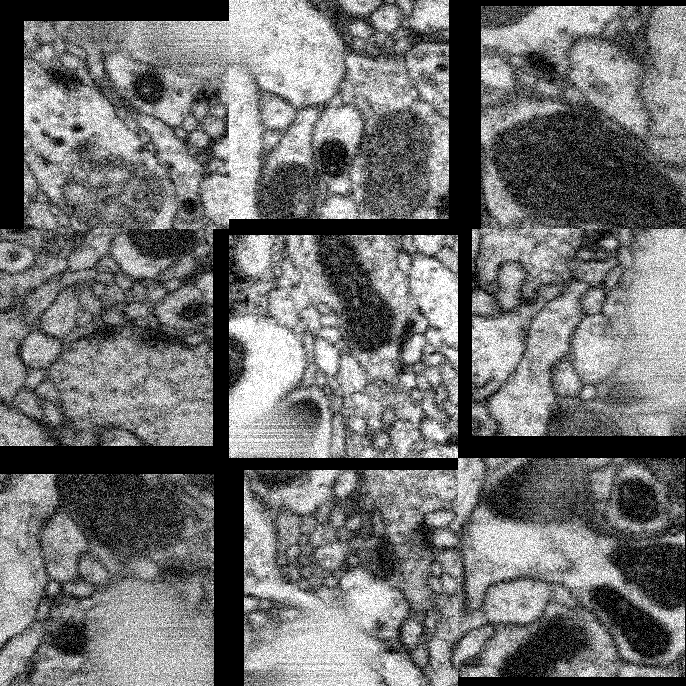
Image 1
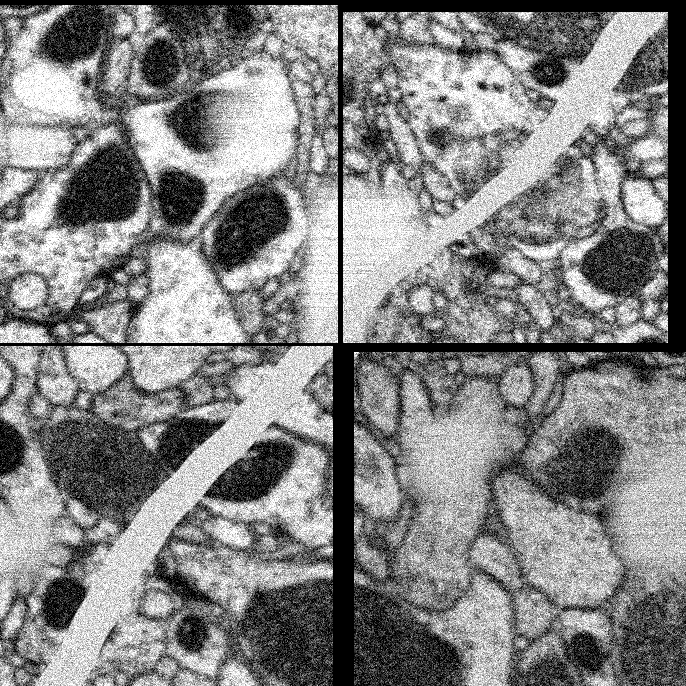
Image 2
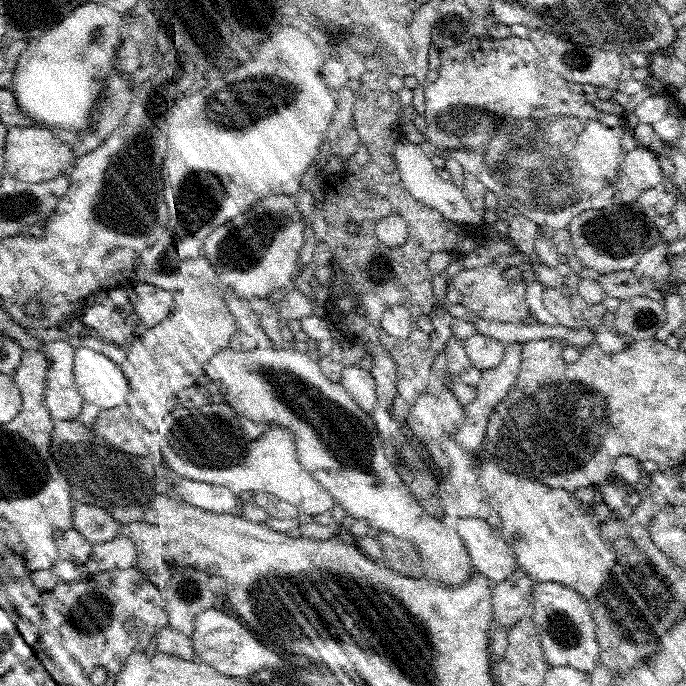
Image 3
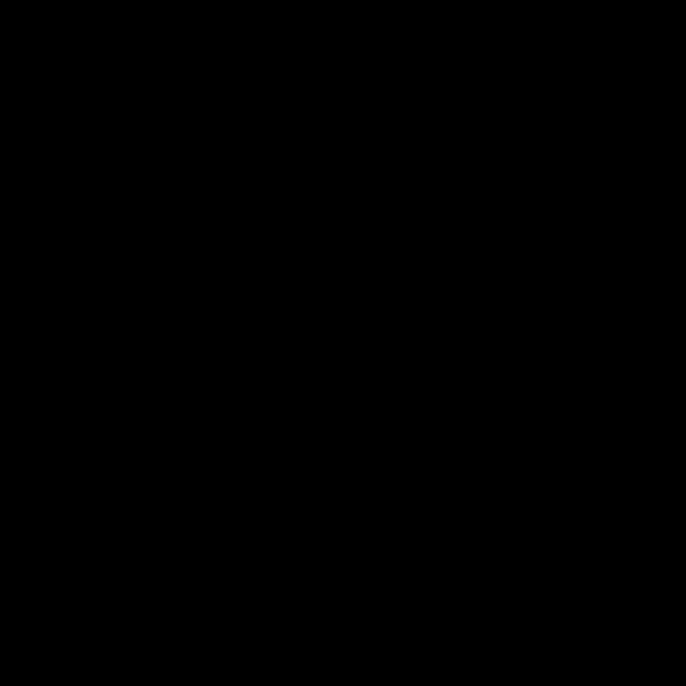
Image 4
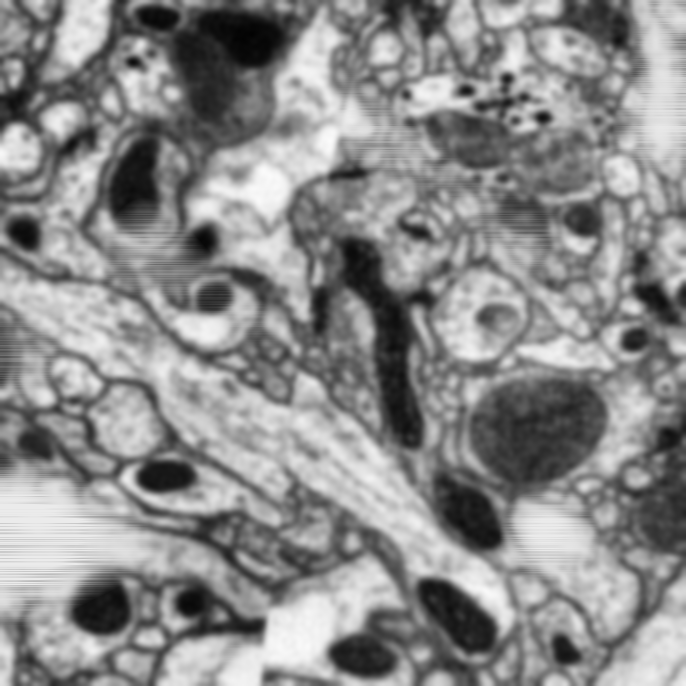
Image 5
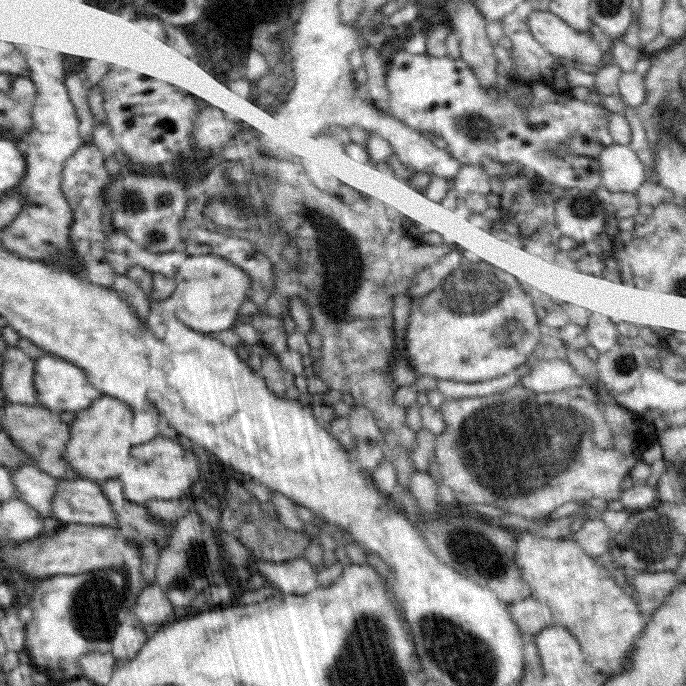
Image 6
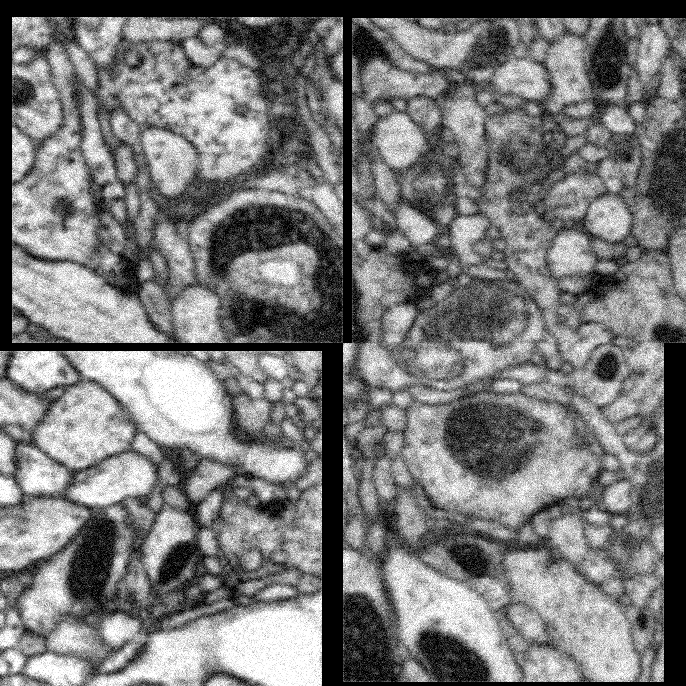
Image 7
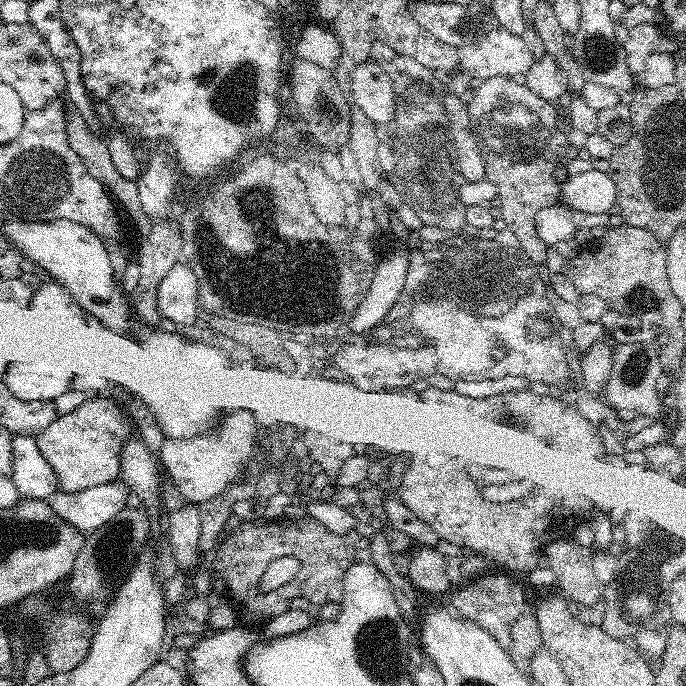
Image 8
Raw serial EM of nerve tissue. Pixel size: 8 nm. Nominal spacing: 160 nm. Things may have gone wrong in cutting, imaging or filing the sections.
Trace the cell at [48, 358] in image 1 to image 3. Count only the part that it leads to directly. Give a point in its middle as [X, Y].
[485, 353]

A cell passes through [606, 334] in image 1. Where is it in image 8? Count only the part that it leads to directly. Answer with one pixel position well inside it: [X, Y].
[39, 371]

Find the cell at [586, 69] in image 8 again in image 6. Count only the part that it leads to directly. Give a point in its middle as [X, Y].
[610, 1]

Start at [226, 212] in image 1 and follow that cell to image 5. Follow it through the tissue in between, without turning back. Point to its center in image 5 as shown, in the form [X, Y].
[622, 179]

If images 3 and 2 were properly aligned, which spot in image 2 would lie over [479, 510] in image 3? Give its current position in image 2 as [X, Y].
[500, 543]

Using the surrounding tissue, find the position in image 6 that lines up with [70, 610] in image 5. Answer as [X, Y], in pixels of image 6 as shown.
[64, 619]

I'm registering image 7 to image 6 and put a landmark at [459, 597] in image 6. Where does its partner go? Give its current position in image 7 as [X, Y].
[442, 589]

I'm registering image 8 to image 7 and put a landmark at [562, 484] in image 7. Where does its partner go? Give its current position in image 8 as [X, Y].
[578, 509]

